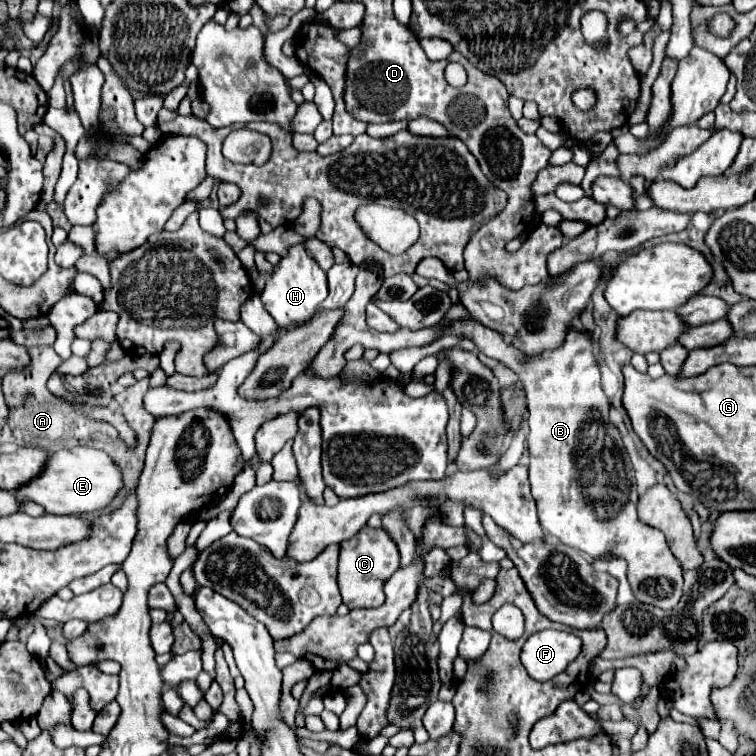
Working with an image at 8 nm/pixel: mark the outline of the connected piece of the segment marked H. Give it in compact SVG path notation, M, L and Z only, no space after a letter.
M303 243L289 247L287 255L281 257L279 265L275 267L275 273L271 275L271 279L267 281L261 293L261 301L265 309L279 327L293 327L309 321L317 305L323 303L325 297L327 297L327 275L325 271L319 269L317 261L309 257L309 251L303 247Z

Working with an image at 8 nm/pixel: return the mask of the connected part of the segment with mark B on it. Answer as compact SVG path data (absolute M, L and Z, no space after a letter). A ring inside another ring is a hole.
M361 269L357 275L357 285L355 285L355 293L351 297L351 301L345 305L345 317L341 319L341 323L337 325L333 339L329 339L329 343L325 343L317 357L315 357L315 373L325 375L325 377L333 377L335 373L343 371L345 367L345 351L355 345L361 343L363 347L375 347L383 353L401 349L401 347L421 347L427 345L443 335L465 335L467 339L471 339L477 349L481 353L485 353L487 357L495 357L501 363L505 363L509 369L513 369L515 373L519 373L519 385L525 389L525 397L527 397L527 407L529 407L529 437L527 437L527 449L529 449L529 483L531 483L531 495L537 503L537 513L539 513L539 523L545 529L545 533L551 533L553 537L557 537L561 543L569 545L569 547L577 547L583 553L587 553L591 559L609 553L613 557L623 557L629 563L627 569L627 579L631 583L631 589L635 593L635 597L641 603L647 605L657 605L659 609L673 609L673 605L677 605L677 601L681 599L683 593L683 571L679 561L673 557L673 553L669 551L665 537L641 523L637 519L637 485L635 485L635 475L633 475L633 465L629 455L625 453L625 449L621 449L617 445L617 441L621 441L621 435L617 431L615 425L609 423L609 401L605 397L605 393L601 391L601 383L599 383L599 367L593 365L593 349L591 349L591 337L571 329L567 333L565 343L555 349L555 351L543 351L539 357L527 359L523 355L519 355L513 347L507 345L507 341L503 339L503 335L485 329L479 321L455 321L451 325L435 325L433 329L423 329L423 331L409 331L409 329L401 329L393 335L385 335L385 333L377 333L373 329L367 327L365 323L365 313L361 313L361 309L367 307L367 303L371 301L371 297L379 291L381 287L381 279L377 275L377 271L373 269ZM597 493L613 493L613 499L609 503L599 503L597 501Z

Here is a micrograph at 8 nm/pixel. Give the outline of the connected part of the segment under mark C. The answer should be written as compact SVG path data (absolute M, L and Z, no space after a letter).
M363 527L355 537L341 543L337 583L341 589L343 603L349 609L367 609L383 605L385 601L383 585L397 569L399 569L399 551L391 541L391 537L383 529Z

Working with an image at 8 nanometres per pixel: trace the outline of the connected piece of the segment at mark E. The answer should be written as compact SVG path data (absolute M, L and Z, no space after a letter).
M73 447L51 453L45 463L45 473L29 481L29 485L21 485L15 497L21 501L21 511L25 509L25 503L31 501L41 505L45 513L85 513L107 507L119 487L121 473L107 453L91 447Z

